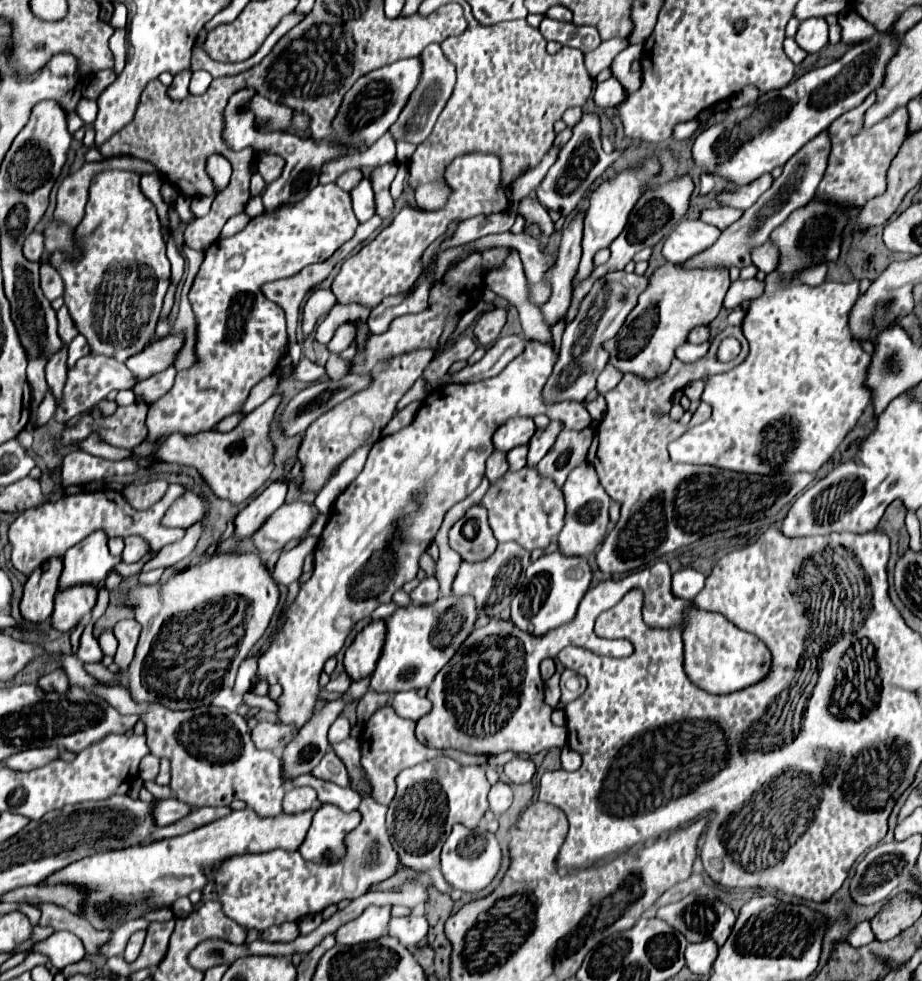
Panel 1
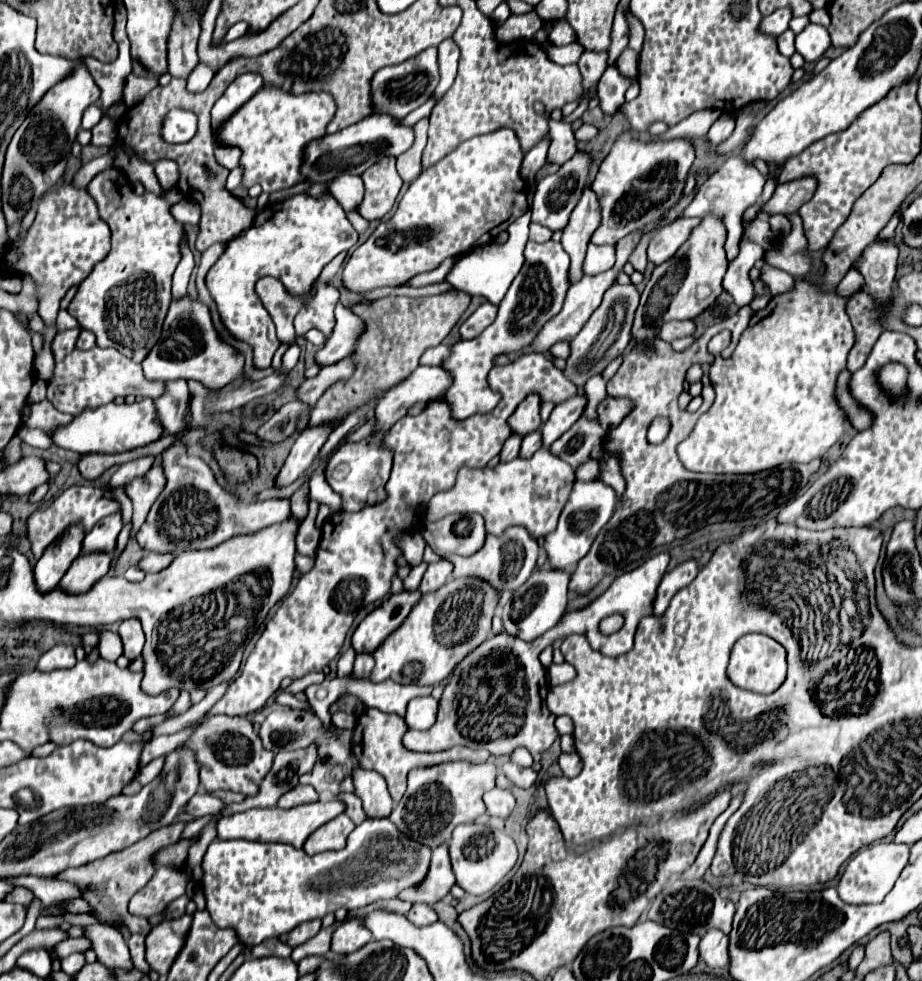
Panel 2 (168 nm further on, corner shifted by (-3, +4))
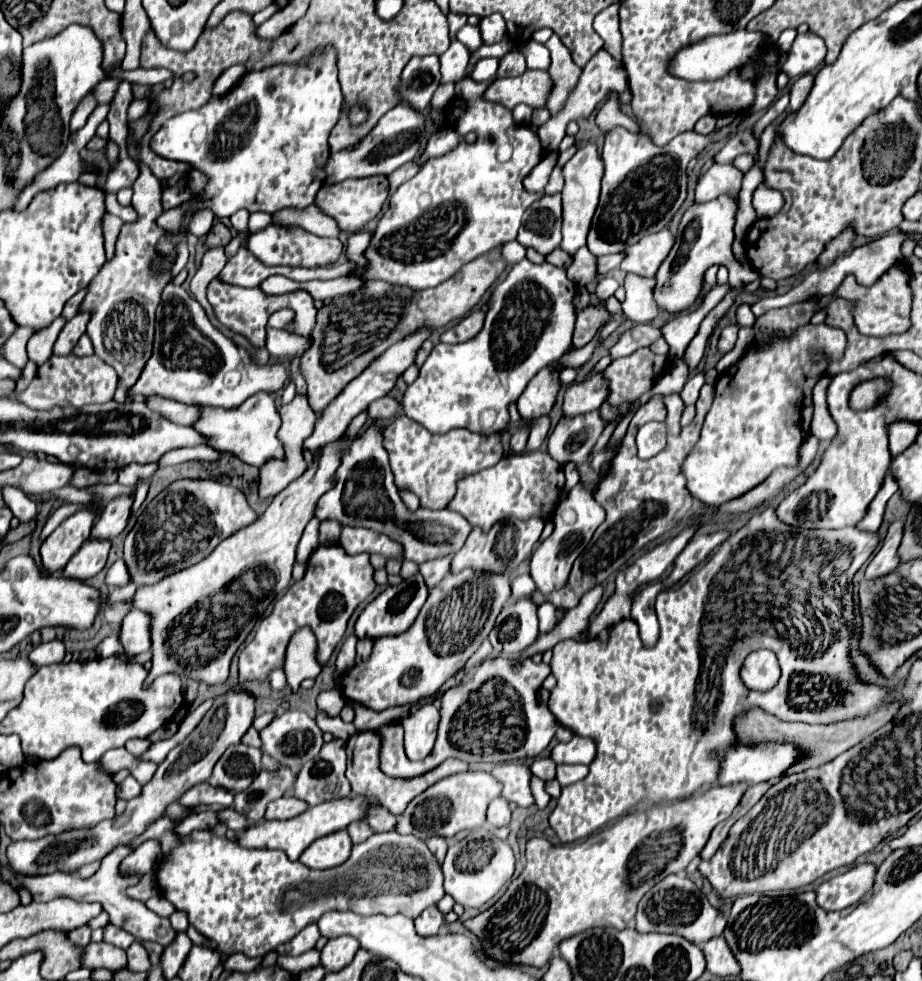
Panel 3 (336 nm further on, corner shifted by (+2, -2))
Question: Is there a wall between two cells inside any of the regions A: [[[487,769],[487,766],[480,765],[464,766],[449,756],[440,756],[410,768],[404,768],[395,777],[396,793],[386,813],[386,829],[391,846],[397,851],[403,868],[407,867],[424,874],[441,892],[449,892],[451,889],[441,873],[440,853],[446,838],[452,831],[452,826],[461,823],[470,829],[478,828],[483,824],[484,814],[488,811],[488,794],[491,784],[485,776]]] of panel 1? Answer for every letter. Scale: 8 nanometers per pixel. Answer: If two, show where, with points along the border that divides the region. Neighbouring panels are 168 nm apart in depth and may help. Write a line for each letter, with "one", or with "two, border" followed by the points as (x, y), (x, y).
A: one

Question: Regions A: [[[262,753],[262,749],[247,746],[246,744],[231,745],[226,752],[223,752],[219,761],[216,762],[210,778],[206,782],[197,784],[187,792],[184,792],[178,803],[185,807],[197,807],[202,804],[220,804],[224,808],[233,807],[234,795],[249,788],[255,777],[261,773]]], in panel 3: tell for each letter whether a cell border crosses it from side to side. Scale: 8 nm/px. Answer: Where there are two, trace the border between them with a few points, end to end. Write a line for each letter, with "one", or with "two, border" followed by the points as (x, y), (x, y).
A: two, border (206, 782), (213, 786), (227, 789), (234, 794)

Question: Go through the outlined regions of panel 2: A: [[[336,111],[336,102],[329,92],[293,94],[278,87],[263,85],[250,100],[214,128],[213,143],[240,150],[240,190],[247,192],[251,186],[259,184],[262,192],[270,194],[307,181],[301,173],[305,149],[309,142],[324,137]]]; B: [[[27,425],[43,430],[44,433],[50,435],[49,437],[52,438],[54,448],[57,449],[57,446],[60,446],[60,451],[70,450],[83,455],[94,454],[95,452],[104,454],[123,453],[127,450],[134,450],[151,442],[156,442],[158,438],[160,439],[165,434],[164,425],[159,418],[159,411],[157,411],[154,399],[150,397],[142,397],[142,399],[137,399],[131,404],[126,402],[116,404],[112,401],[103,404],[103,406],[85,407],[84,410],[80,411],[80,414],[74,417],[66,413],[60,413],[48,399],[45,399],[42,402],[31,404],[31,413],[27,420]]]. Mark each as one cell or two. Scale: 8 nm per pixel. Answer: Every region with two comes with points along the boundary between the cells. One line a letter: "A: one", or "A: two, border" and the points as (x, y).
A: one
B: two, border (73, 417), (68, 422), (53, 426), (49, 430), (49, 434)

